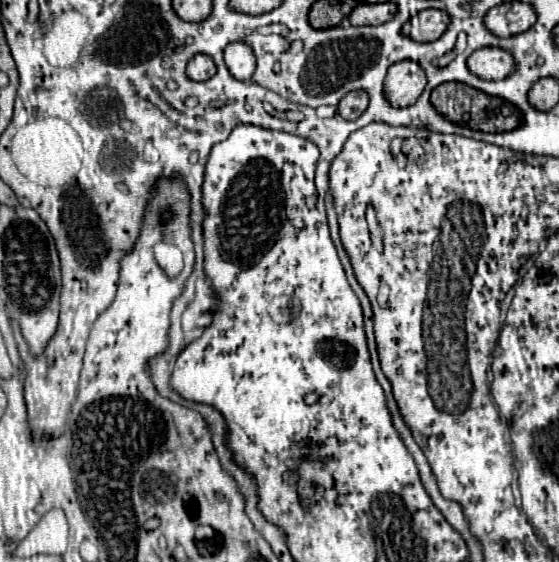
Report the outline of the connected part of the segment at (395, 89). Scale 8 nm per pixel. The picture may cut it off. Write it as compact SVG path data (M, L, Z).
M412 60L396 62L388 68L388 76L384 80L384 96L394 108L412 106L426 86L426 74L420 64Z

